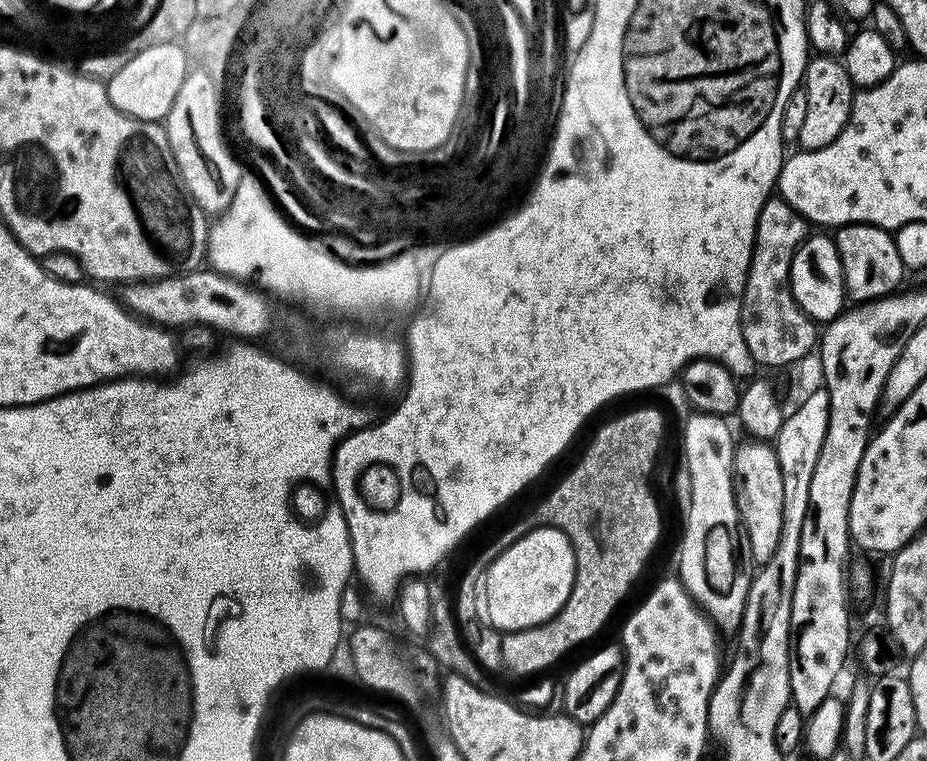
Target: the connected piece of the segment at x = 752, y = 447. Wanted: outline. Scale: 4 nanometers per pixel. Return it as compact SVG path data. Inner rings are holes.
M751 438L745 439L745 444L742 442L736 444L736 453L732 459L732 489L736 495L736 505L740 511L740 522L744 526L744 533L748 535L748 541L750 542L750 554L753 561L757 565L765 564L770 557L774 554L774 550L778 550L778 538L782 534L782 470L778 470L778 458L776 457L775 447L771 443L761 442Z

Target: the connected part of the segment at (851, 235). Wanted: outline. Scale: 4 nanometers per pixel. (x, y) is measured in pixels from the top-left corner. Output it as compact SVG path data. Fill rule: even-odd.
M842 224L835 229L834 239L849 301L881 300L883 296L893 295L903 285L900 283L904 280L906 269L898 254L896 237L889 229L873 224Z

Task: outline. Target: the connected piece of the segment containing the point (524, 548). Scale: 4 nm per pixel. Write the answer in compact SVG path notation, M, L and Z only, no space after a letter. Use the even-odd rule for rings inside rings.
M533 528L525 531L522 538L518 538L511 546L504 549L503 552L497 555L496 560L488 568L484 574L482 581L482 608L486 613L486 619L497 632L503 634L506 632L517 632L518 630L526 630L533 628L539 624L545 624L550 618L554 618L562 610L562 606L570 598L570 590L574 586L574 578L576 577L576 559L574 558L574 550L572 543L568 541L568 536L562 534L557 528Z

